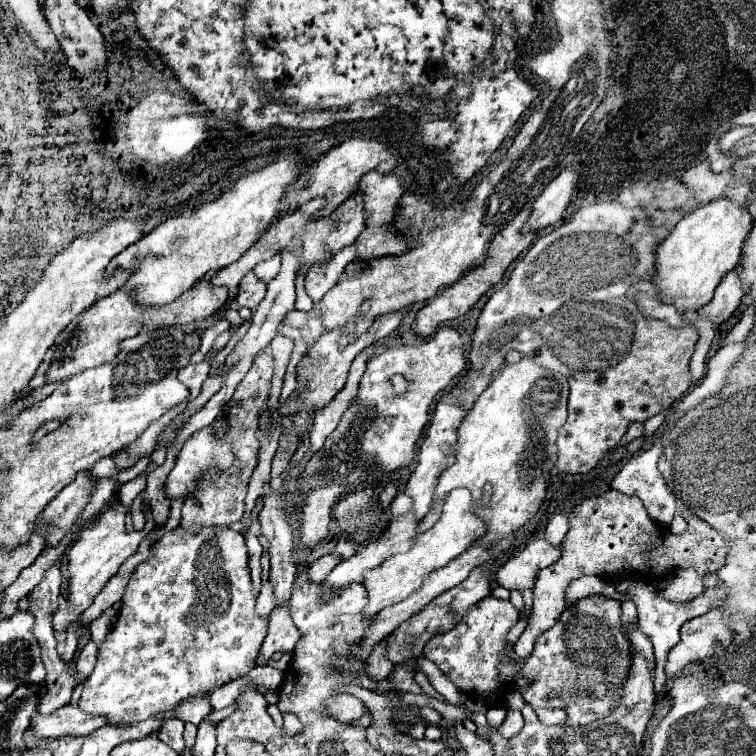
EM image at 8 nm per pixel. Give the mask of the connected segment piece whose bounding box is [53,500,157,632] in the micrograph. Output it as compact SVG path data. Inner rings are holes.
M117 500L109 508L105 508L99 518L93 524L83 526L79 536L75 536L71 548L69 548L69 584L67 584L67 598L65 598L65 608L57 608L53 612L53 630L69 630L71 624L83 614L83 610L93 602L93 598L101 592L101 588L109 582L113 574L117 574L119 566L137 552L143 536L147 536L151 530L157 528L157 522L151 516L151 510L147 510L147 528L143 532L127 530L125 518L127 518L129 508Z

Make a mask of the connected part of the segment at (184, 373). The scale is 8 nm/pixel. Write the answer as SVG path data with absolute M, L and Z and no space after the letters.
M199 362L199 364L187 364L179 372L179 380L189 388L187 400L195 400L199 396L199 388L203 388L203 380L207 380L209 374L209 362Z

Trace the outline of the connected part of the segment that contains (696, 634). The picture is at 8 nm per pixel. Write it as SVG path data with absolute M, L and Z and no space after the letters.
M713 608L695 620L687 620L687 624L681 628L681 640L669 652L665 674L671 680L685 666L711 658L721 650L727 650L731 644L733 632L729 630L721 610Z

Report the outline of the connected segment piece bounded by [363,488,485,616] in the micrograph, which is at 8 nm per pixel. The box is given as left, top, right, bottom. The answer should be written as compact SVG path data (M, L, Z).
M455 488L449 494L447 502L443 504L443 514L439 522L425 534L419 534L415 538L415 544L407 552L391 556L389 560L385 560L379 568L373 568L371 572L363 572L363 586L369 598L367 608L363 610L363 616L375 616L385 606L405 600L411 592L415 592L423 584L423 580L433 570L447 566L453 558L463 554L479 536L485 534L483 520L475 512L471 512L471 502L473 502L471 492L467 488Z

